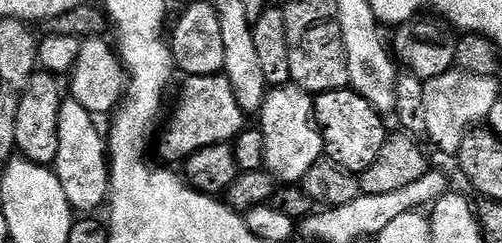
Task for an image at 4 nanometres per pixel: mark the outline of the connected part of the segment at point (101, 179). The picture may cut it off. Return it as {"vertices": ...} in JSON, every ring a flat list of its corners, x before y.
{"vertices":[[72,100,62,101,59,108,59,156,55,163,55,172,59,176,59,184,63,184,63,192,67,192,67,200,74,211,81,216,89,216,93,210,102,209,109,196,109,156,107,153,107,138,97,127,98,119,83,108,83,104]]}

